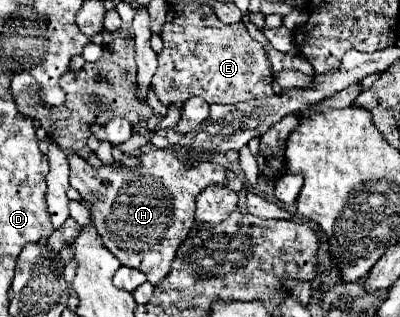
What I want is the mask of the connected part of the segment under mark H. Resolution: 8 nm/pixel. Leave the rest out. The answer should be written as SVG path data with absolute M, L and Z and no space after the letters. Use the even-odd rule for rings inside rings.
M165 150L141 154L141 166L137 168L93 168L75 152L67 154L67 160L71 166L71 186L81 192L83 200L95 206L91 218L105 246L121 264L141 270L151 284L161 282L169 274L175 252L191 230L197 194L205 186L227 182L223 166L213 162L199 162L199 166L191 166ZM123 182L125 196L121 194Z

